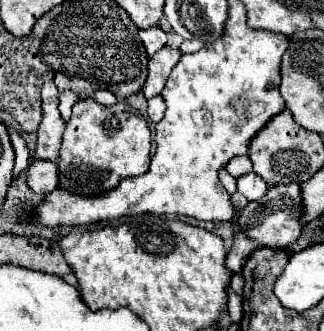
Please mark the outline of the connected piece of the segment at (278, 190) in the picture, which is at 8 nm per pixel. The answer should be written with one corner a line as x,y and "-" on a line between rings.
287,184
287,186
273,186
269,192
257,200
249,202
241,210
241,230
255,242
267,248
285,248
297,240
297,234
301,234
301,192
299,184

